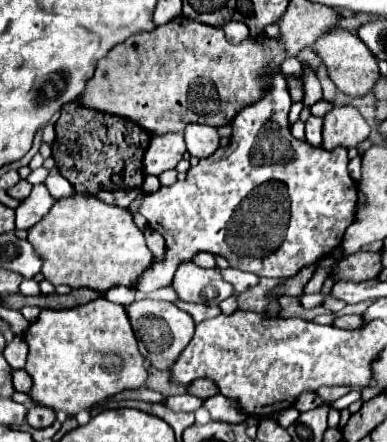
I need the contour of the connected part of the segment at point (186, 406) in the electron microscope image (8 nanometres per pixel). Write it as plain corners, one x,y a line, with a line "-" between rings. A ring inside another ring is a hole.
175,395
175,397
165,397
163,403
173,411
197,411
203,401
193,395

